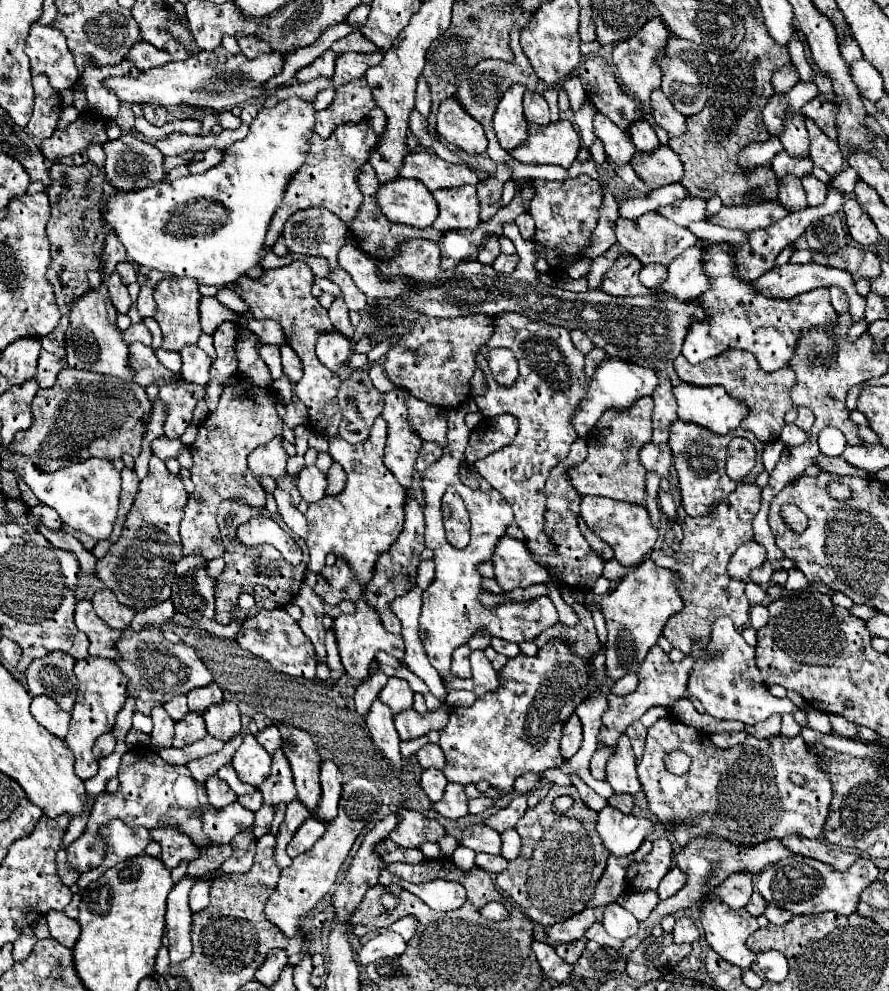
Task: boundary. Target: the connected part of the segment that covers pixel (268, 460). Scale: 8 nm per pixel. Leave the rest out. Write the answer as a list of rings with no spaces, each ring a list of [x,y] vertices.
[[[281,437],[259,445],[251,455],[249,455],[249,469],[251,473],[261,479],[261,477],[273,477],[279,479],[285,475],[285,463],[287,463],[287,453],[283,453],[281,447]]]

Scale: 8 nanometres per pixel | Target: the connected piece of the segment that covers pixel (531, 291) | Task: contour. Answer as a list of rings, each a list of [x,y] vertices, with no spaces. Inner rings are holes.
[[[505,223],[503,225],[505,235],[515,243],[519,265],[513,273],[499,273],[491,265],[479,263],[477,259],[463,261],[457,269],[451,281],[447,281],[441,287],[435,289],[415,289],[413,285],[407,285],[403,279],[385,281],[375,269],[375,261],[361,253],[351,237],[345,237],[343,247],[339,249],[337,263],[341,269],[345,269],[355,285],[371,299],[377,297],[389,297],[389,299],[401,299],[403,305],[409,311],[419,311],[429,317],[459,317],[467,313],[521,313],[529,317],[531,321],[545,321],[549,325],[561,325],[565,329],[583,329],[591,341],[605,349],[609,357],[617,357],[623,361],[637,363],[641,367],[649,367],[653,371],[665,371],[673,385],[679,383],[679,377],[675,377],[673,361],[677,355],[681,355],[681,345],[687,333],[687,325],[691,319],[703,319],[703,309],[695,301],[675,301],[673,297],[613,297],[603,293],[601,289],[585,291],[585,293],[573,293],[559,287],[545,285],[539,279],[539,273],[533,267],[533,259],[537,259],[533,241],[525,241],[517,229],[517,225]]]

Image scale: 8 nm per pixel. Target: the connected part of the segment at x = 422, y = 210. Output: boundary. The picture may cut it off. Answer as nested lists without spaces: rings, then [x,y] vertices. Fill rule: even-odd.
[[[397,177],[395,181],[383,183],[377,193],[377,203],[379,203],[381,211],[389,217],[389,221],[411,225],[417,229],[425,229],[425,227],[433,225],[433,221],[437,219],[437,203],[435,203],[431,191],[427,191],[427,187],[417,179]]]

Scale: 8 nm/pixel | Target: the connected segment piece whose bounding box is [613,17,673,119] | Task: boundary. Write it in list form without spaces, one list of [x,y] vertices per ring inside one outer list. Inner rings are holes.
[[[653,17],[651,21],[647,21],[637,35],[633,35],[629,41],[615,45],[613,49],[613,63],[619,71],[619,77],[623,81],[623,85],[629,89],[629,93],[633,97],[637,97],[641,101],[643,107],[643,117],[641,119],[651,119],[653,111],[651,111],[651,91],[661,87],[661,79],[663,79],[663,71],[659,67],[659,63],[655,61],[659,55],[665,53],[667,49],[667,41],[671,39],[671,31],[665,25],[665,21],[661,17]]]

